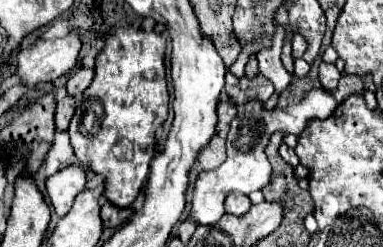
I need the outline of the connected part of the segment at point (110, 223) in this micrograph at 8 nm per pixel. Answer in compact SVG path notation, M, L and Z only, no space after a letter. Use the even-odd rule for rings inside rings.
M105 202L101 208L101 218L105 228L119 228L129 218L129 214L133 214L131 208L117 208L109 202Z

